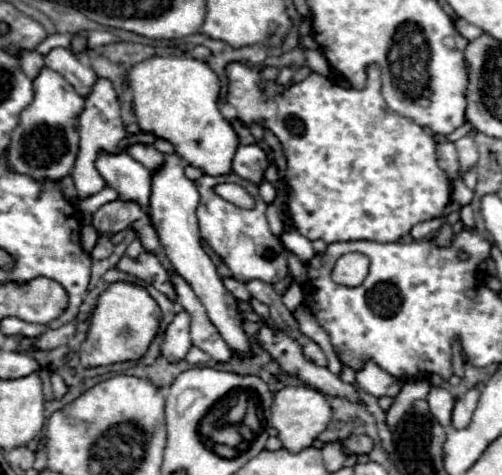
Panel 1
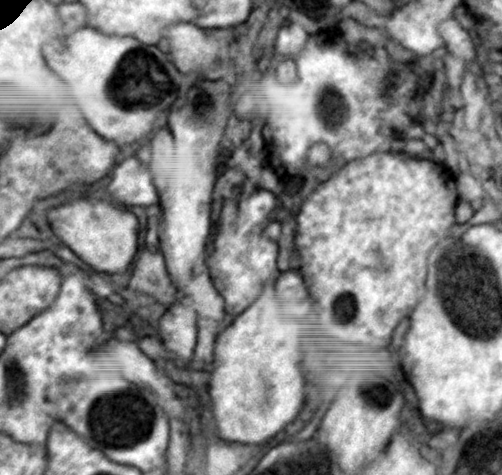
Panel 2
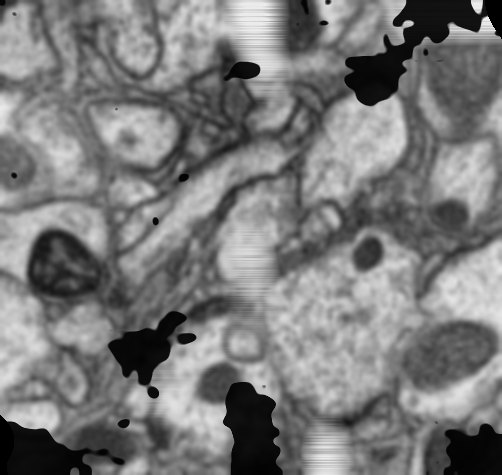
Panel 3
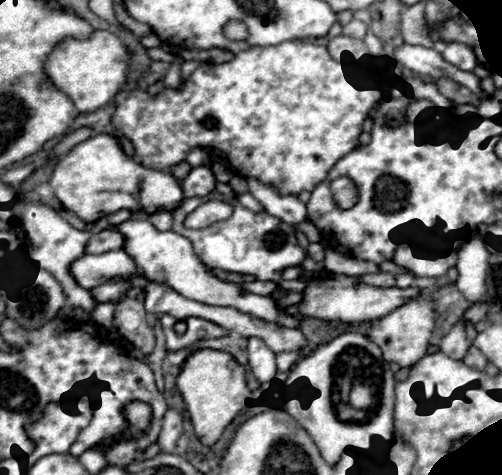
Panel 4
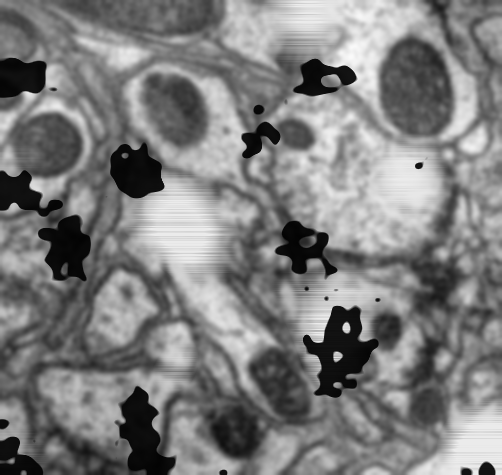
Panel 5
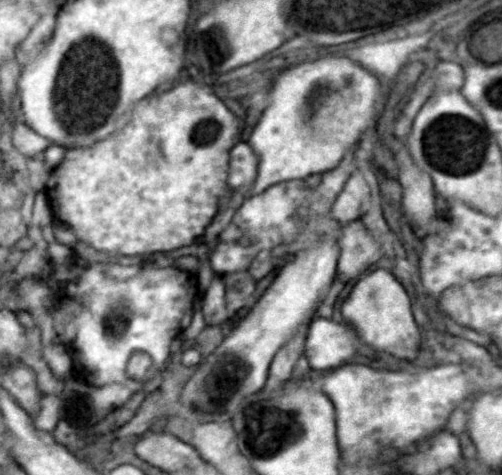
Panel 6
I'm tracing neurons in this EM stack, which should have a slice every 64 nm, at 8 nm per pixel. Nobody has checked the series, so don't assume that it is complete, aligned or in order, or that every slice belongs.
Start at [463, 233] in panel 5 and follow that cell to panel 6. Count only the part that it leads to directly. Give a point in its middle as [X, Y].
[43, 218]

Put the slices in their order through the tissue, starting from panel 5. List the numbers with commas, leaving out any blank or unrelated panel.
5, 6, 2, 3, 1, 4

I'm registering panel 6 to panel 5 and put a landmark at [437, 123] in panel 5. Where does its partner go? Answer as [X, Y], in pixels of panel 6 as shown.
[64, 123]

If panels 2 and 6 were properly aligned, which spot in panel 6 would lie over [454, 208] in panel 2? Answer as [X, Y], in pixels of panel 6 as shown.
[60, 163]

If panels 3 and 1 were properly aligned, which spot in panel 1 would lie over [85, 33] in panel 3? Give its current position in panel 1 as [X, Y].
[11, 346]

